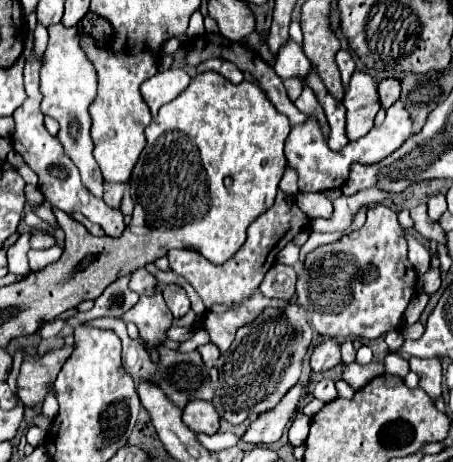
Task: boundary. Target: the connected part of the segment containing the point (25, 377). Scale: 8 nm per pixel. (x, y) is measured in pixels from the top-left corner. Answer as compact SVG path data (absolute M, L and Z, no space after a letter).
M59 346L49 350L45 356L33 356L23 360L17 376L17 396L27 408L43 404L47 392L55 394L53 382L63 368L65 360L71 356L75 346Z

